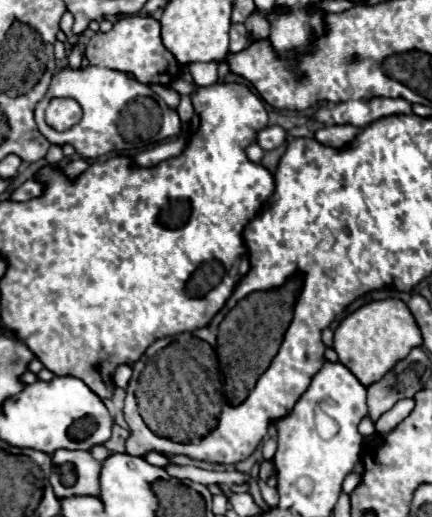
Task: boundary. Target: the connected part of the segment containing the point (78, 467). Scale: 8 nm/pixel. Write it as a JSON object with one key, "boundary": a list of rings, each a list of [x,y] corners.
{"boundary":[[[58,449],[56,453],[52,453],[50,475],[56,497],[98,497],[98,469],[102,469],[102,463],[96,461],[88,451]]]}

